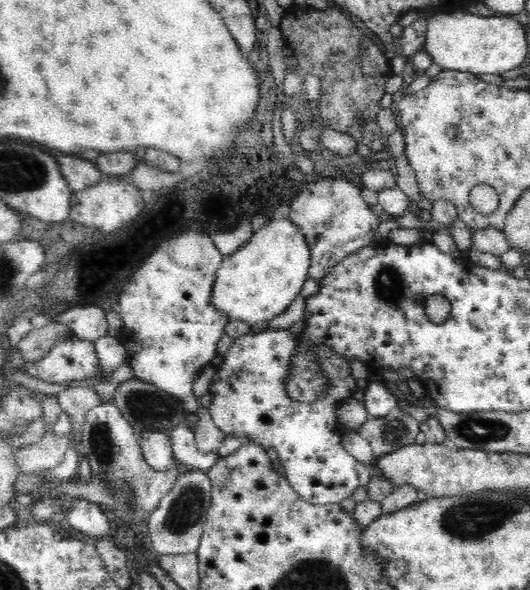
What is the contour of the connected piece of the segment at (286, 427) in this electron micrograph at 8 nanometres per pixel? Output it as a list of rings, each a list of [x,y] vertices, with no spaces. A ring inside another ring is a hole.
[[[268,328],[260,333],[248,333],[237,338],[224,355],[222,366],[216,369],[209,387],[211,404],[207,410],[225,437],[245,435],[252,445],[259,445],[266,451],[274,449],[285,469],[287,481],[304,501],[312,505],[330,505],[330,503],[340,503],[348,499],[356,489],[365,487],[370,482],[372,466],[360,463],[346,451],[342,443],[343,428],[338,421],[336,409],[340,407],[342,401],[352,399],[357,391],[357,379],[351,374],[350,362],[345,361],[340,354],[334,354],[328,346],[311,347],[309,353],[316,353],[318,356],[320,372],[328,380],[328,389],[320,401],[312,401],[312,403],[300,403],[288,397],[285,379],[292,356],[298,355],[300,351],[301,333],[302,331],[299,334],[292,334],[289,329],[278,331]]]

